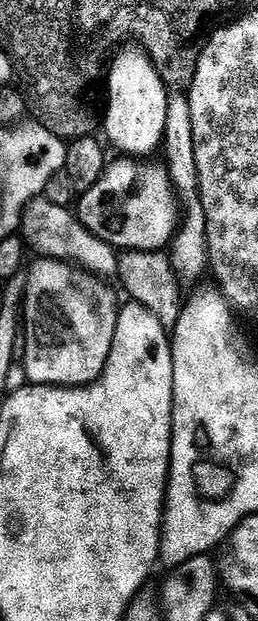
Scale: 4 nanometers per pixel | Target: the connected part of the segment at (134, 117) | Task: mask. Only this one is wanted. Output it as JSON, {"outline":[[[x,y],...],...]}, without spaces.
{"outline":[[[140,45],[128,47],[116,55],[112,68],[108,71],[108,108],[102,111],[102,131],[108,134],[108,139],[116,147],[121,147],[121,152],[132,157],[144,157],[147,151],[152,151],[161,146],[167,119],[167,99],[169,88],[152,63],[152,58]]]}

